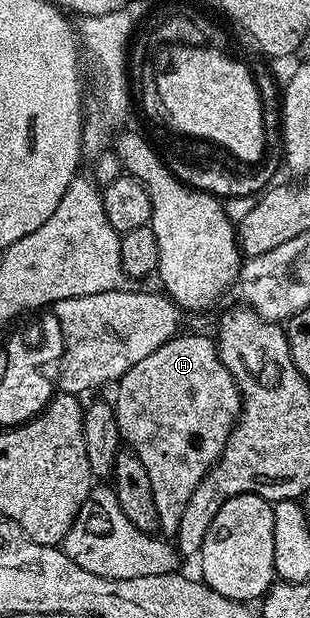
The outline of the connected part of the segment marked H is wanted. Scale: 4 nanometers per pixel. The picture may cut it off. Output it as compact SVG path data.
M185 333L170 337L164 345L157 347L157 351L145 355L141 363L133 363L133 367L118 378L113 396L119 436L126 448L145 463L145 471L149 471L149 480L153 483L153 503L157 503L159 529L171 535L178 534L181 511L185 511L189 495L197 491L197 483L201 483L203 476L217 463L221 451L225 451L225 443L243 408L237 383L219 358L218 344L199 333Z

